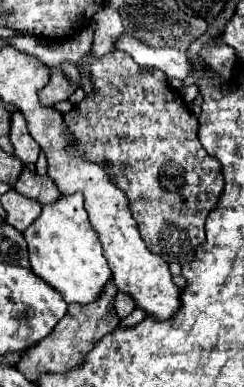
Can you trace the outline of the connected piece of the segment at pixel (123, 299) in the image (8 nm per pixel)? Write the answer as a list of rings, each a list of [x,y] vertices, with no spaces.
[[[118,292],[118,294],[116,294],[116,304],[114,304],[114,308],[116,308],[118,318],[126,318],[128,314],[132,314],[132,310],[134,310],[136,306],[134,306],[134,302],[130,302],[128,294]]]

